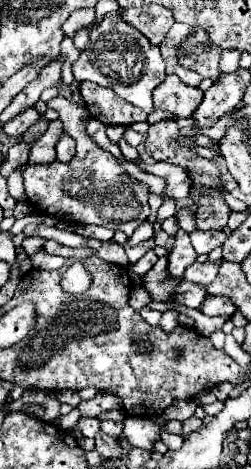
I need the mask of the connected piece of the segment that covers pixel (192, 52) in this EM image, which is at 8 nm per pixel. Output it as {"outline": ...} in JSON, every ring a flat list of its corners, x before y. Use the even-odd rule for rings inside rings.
{"outline":[[195,29,193,37,183,41,181,45,189,51,185,57,179,57,179,63,183,67,189,67,189,69,201,73,203,77,217,79,221,75,221,71,217,69,221,49,209,43,209,37,203,29]]}

